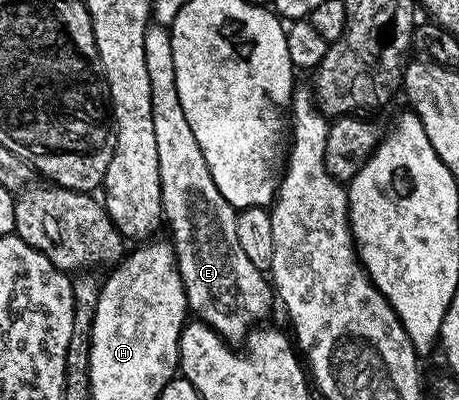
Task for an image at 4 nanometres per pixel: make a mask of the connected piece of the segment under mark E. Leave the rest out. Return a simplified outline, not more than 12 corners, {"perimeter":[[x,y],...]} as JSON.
{"perimeter":[[144,34],[162,215],[189,311],[245,341],[276,304],[236,239],[180,94]]}

